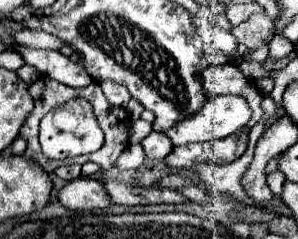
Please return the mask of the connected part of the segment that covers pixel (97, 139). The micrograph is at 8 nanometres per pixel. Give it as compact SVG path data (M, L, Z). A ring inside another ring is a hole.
M72 99L54 111L50 111L40 121L40 145L46 157L66 159L76 155L86 155L98 151L103 143L104 133L96 121L92 106L85 99Z

